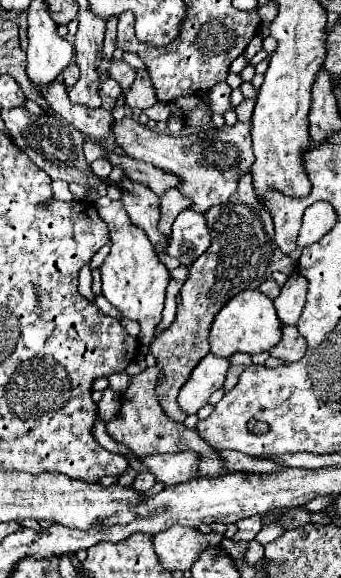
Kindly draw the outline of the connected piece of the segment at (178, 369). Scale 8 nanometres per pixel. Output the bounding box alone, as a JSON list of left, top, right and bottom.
[150,171,296,421]

